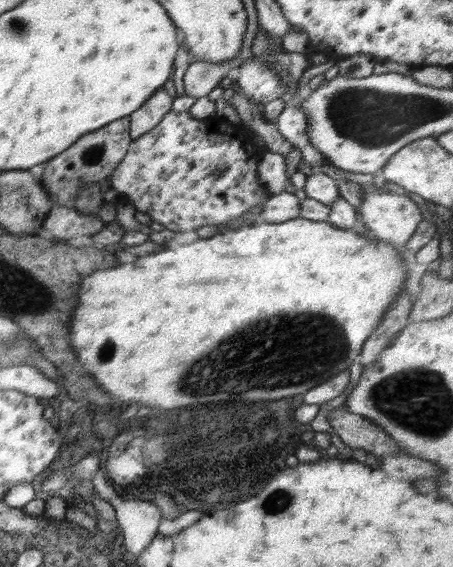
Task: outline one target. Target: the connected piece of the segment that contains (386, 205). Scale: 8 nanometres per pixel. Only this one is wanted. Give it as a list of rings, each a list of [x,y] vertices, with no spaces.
[[[391,192],[363,194],[356,218],[361,218],[374,238],[393,247],[404,246],[423,220],[422,212],[413,200]]]

